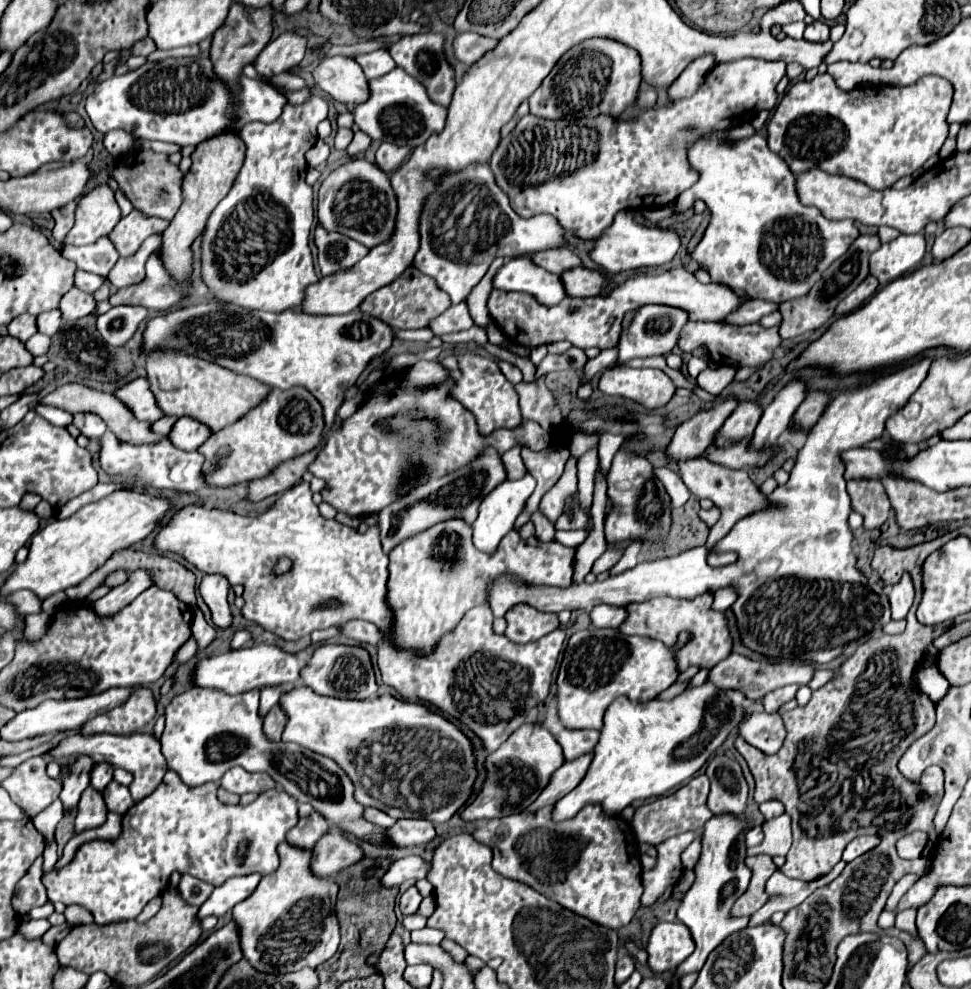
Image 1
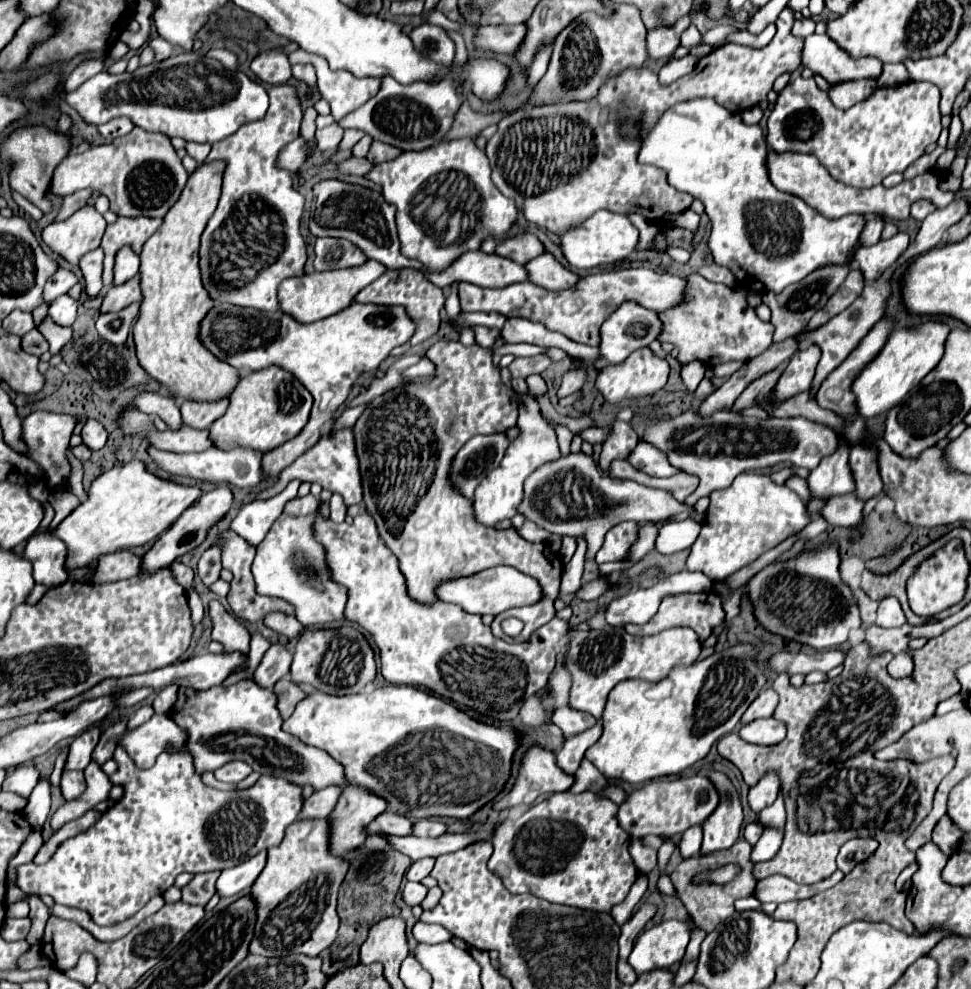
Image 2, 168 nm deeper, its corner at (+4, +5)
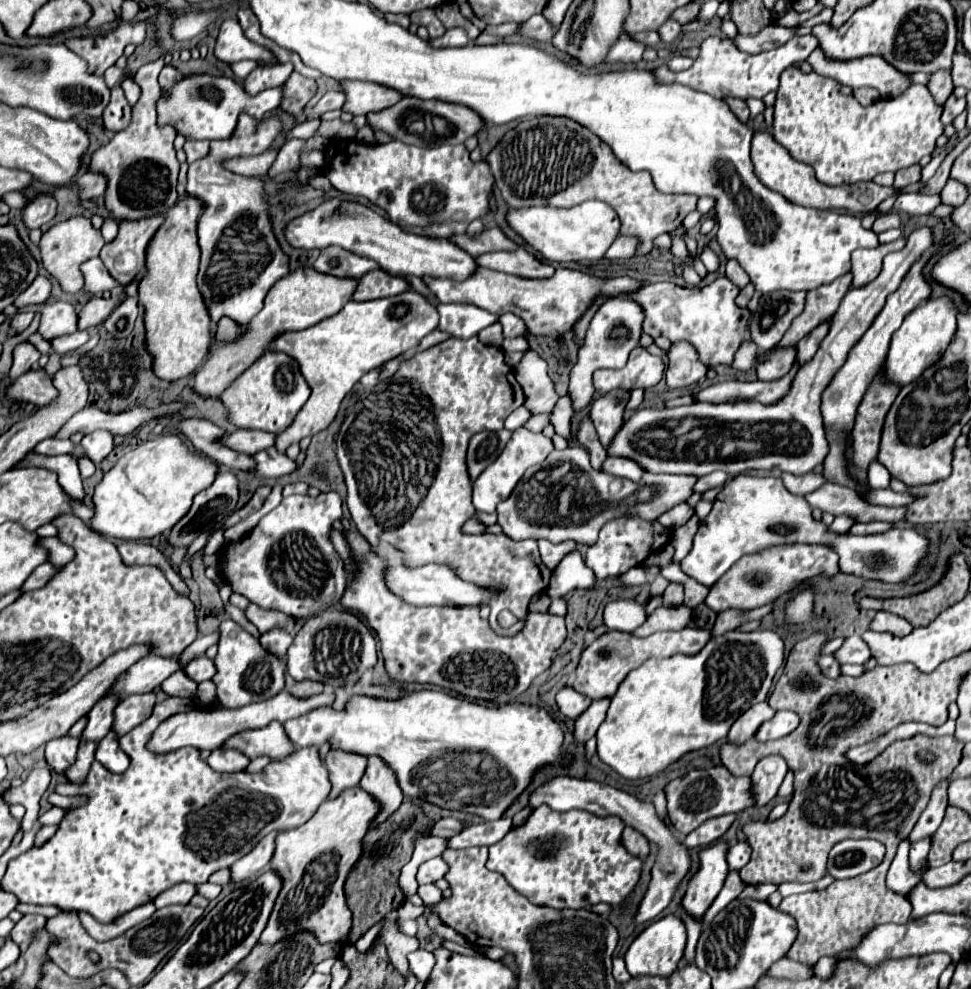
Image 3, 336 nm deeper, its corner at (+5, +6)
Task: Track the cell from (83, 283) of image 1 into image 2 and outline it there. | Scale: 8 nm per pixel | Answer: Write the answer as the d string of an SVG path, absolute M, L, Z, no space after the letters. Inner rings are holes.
M57 269L51 275L51 279L45 283L45 287L43 287L43 301L45 303L55 301L59 295L65 295L77 281L79 279L75 277L73 271L69 271L69 269Z

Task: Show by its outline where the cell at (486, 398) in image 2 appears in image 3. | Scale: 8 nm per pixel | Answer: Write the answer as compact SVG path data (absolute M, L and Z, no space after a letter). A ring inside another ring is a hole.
M476 336L468 340L448 338L420 354L410 356L398 372L382 380L374 390L362 392L356 404L348 410L346 420L340 426L336 436L336 458L340 468L346 468L346 486L348 486L348 510L352 514L352 522L356 528L372 542L372 538L380 538L384 542L394 544L400 552L404 552L402 564L406 568L418 568L428 562L438 562L450 566L462 580L500 590L500 594L490 600L489 624L500 636L516 636L528 618L528 606L534 596L542 594L546 588L544 574L540 568L540 554L534 540L510 540L506 534L466 534L462 526L466 520L474 516L472 504L472 482L466 472L466 448L468 440L482 430L502 430L504 420L524 402L524 394L520 384L514 378L514 370L504 362L504 350L498 346L480 344ZM408 416L408 426L394 432L394 424L404 424ZM376 422L390 422L392 436L384 436L384 432L376 426ZM502 610L514 612L518 622L512 628L500 628L497 616Z

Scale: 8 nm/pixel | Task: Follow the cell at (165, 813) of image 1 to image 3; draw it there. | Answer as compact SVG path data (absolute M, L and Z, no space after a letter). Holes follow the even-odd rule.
M166 698L156 704L150 718L132 728L120 738L120 748L130 756L130 768L124 774L112 774L98 762L92 764L90 774L82 786L60 784L58 794L90 796L86 806L70 808L60 822L60 830L42 846L12 858L2 878L2 888L28 904L54 904L60 910L84 910L98 922L112 922L132 908L154 900L160 892L180 882L206 882L208 876L220 868L232 866L246 856L266 834L284 832L304 824L330 792L326 766L318 758L318 750L302 748L282 762L270 762L262 772L248 774L218 774L200 760L196 748L180 748L168 754L146 752L150 732L162 720L176 712L192 710L194 702L186 698Z

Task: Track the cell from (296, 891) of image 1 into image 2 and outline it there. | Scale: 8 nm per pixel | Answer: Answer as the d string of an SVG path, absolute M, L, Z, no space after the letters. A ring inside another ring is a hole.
M329 817L295 821L287 829L285 839L269 849L267 865L259 875L259 881L251 887L251 893L259 901L259 913L249 953L285 957L295 951L315 957L335 941L339 929L339 917L335 911L337 891L349 863L331 855L331 825L327 819Z

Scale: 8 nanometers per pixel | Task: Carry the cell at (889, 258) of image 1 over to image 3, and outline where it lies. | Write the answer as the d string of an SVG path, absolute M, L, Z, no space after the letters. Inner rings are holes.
M898 238L896 242L880 244L880 246L870 248L870 250L856 250L852 254L852 274L854 274L852 286L860 288L860 286L872 282L874 276L878 276L878 270L882 268L882 258L888 252L900 250L904 244L906 244L906 238Z

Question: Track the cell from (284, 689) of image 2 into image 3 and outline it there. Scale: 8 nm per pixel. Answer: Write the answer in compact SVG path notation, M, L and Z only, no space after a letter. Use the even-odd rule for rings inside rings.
M286 674L286 692L290 692L292 696L296 698L310 698L314 694L320 694L324 692L324 684L318 684L318 682L312 682L312 680L304 680L304 682L296 682L292 680L288 674Z

